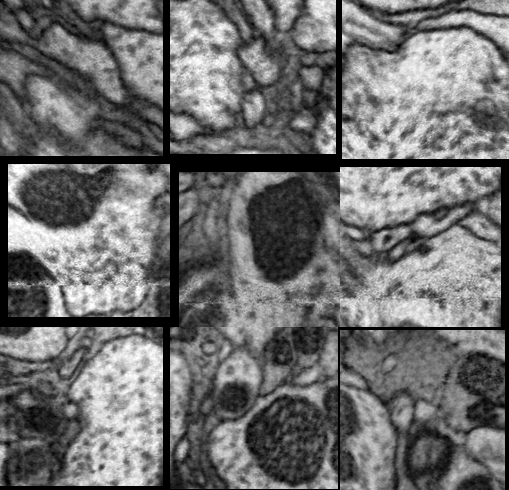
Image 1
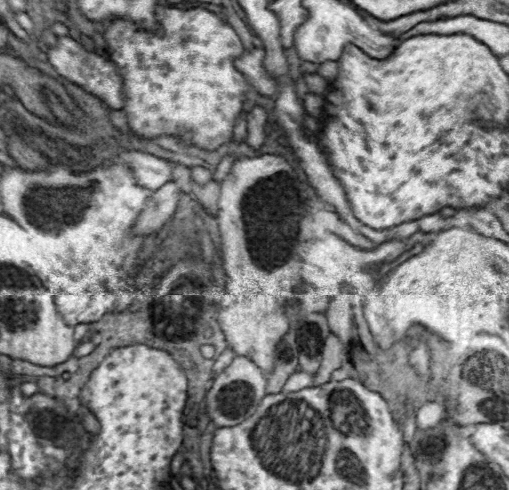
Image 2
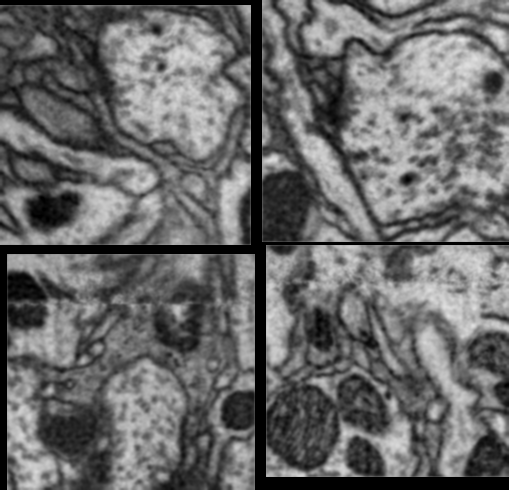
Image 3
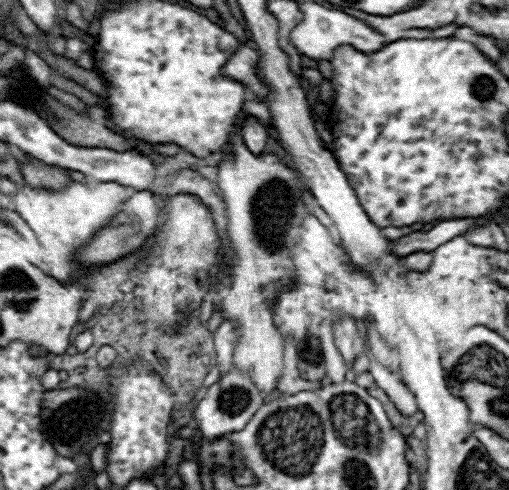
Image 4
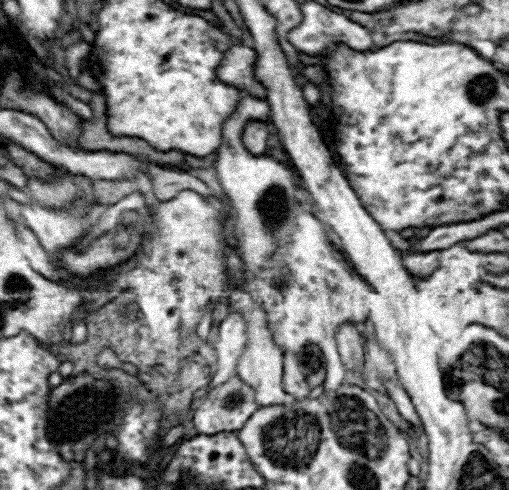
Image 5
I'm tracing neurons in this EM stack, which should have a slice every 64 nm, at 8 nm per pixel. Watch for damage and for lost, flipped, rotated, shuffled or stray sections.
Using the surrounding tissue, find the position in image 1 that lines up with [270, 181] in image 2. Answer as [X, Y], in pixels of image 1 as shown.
[279, 189]

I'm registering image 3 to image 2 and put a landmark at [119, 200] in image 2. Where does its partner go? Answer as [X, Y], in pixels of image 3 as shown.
[115, 204]

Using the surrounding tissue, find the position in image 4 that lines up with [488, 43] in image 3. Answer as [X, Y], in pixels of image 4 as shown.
[481, 46]

